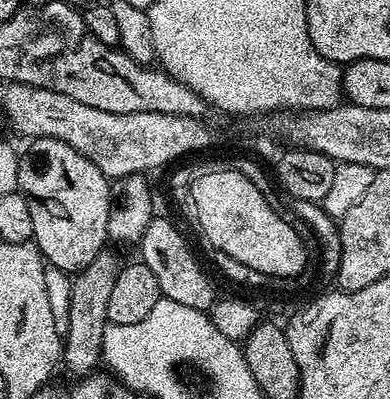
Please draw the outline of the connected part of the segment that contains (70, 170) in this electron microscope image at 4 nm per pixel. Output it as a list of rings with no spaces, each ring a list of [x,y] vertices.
[[[37,138],[30,143],[31,146],[25,149],[19,156],[19,171],[17,172],[17,180],[19,181],[19,190],[27,195],[27,203],[29,204],[29,212],[33,216],[33,232],[31,237],[36,246],[39,248],[40,254],[50,265],[54,266],[56,271],[71,270],[70,272],[78,272],[84,270],[90,262],[101,253],[108,245],[107,225],[109,224],[109,204],[113,201],[113,186],[109,179],[101,172],[101,168],[97,168],[97,164],[93,164],[93,160],[89,160],[85,156],[81,156],[81,152],[77,152],[77,148],[69,148],[69,144],[65,144],[56,138]]]

